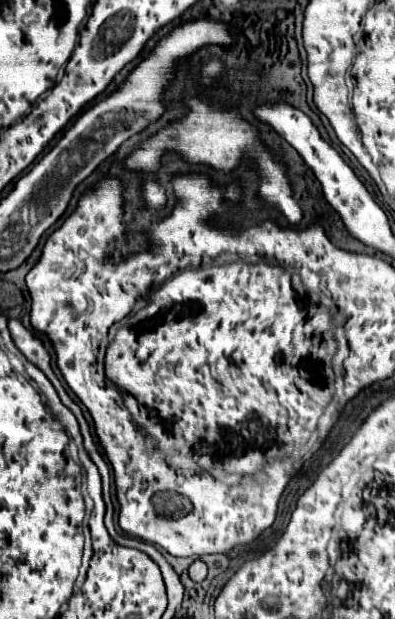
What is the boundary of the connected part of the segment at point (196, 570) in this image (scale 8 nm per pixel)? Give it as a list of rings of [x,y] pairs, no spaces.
[[[196,559],[196,561],[190,565],[188,575],[190,575],[190,579],[192,579],[194,583],[202,583],[204,577],[206,577],[206,565],[204,565],[200,559]]]

